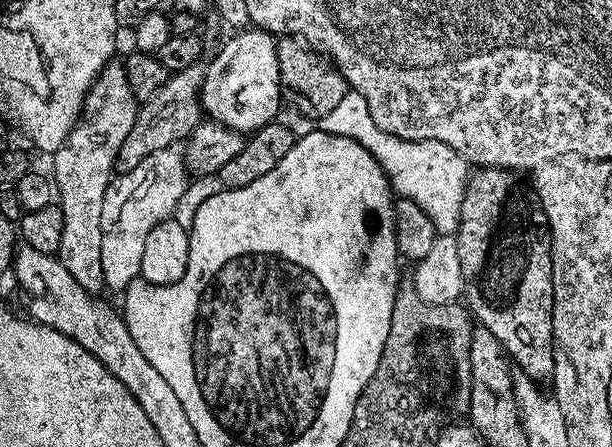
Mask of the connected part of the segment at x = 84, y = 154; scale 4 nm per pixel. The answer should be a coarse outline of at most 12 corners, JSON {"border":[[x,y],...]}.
{"border":[[127,66],[92,82],[50,170],[59,261],[94,296],[102,201],[138,96]]}

